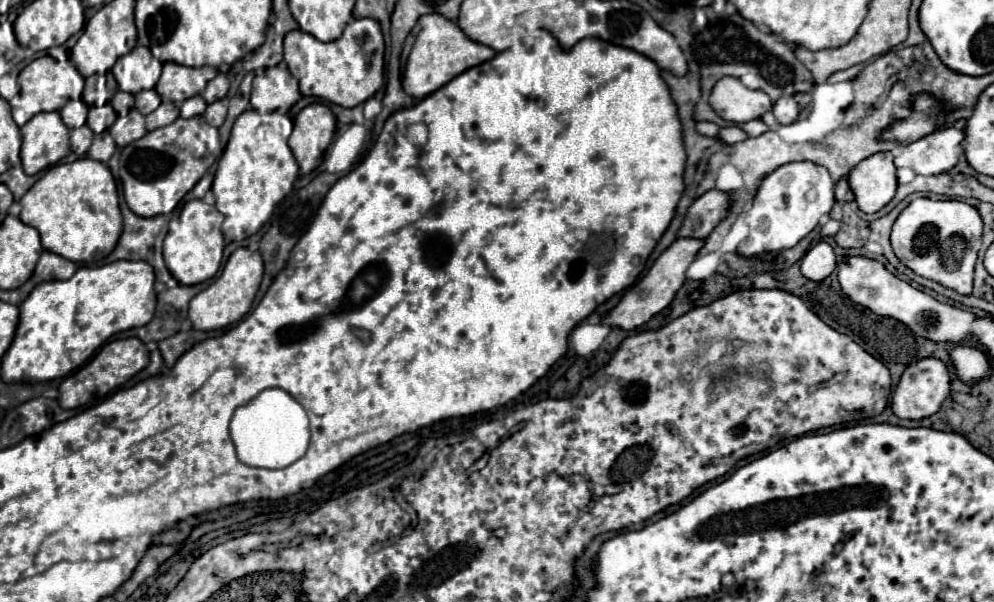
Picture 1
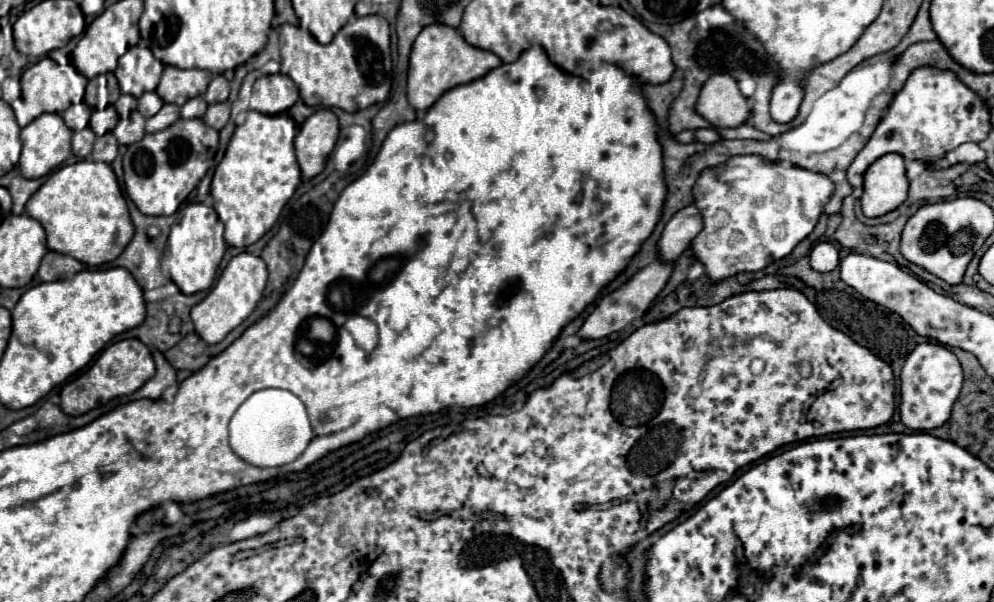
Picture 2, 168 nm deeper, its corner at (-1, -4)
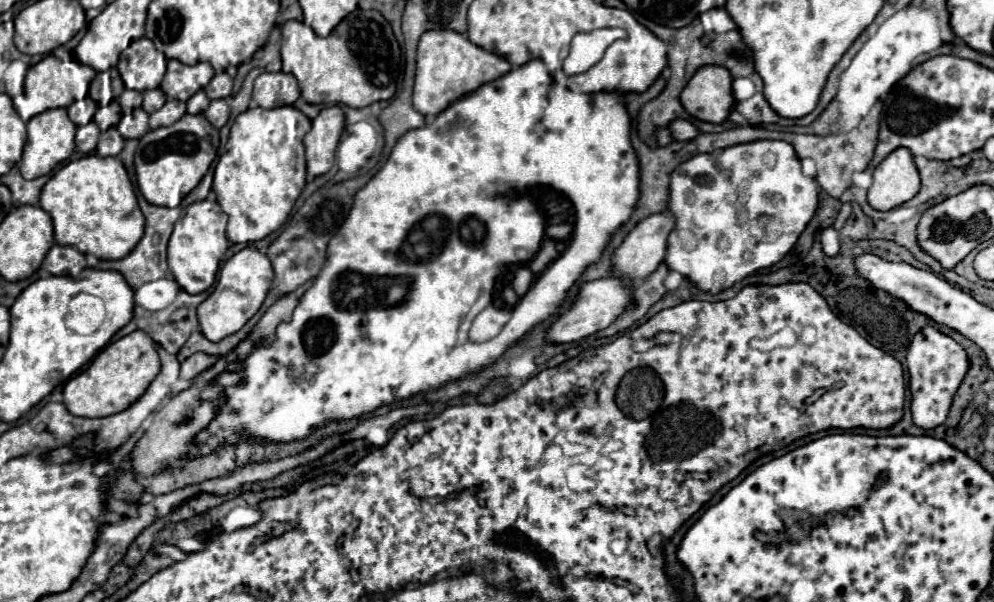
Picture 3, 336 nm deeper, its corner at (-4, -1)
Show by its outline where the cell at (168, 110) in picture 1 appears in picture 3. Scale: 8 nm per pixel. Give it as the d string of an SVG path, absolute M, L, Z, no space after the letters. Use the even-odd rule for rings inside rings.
M167 99L165 105L151 113L149 117L149 127L151 129L157 129L157 127L167 127L167 125L173 125L181 115L185 115L185 103L183 101L175 101L175 99Z

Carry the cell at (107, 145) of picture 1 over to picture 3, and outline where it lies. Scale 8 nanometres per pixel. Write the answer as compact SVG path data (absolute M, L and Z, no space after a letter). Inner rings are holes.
M111 127L109 131L101 133L101 139L97 143L97 155L101 155L101 157L107 157L107 155L115 157L123 149L123 145L125 145L125 139L121 137L121 133L115 127Z

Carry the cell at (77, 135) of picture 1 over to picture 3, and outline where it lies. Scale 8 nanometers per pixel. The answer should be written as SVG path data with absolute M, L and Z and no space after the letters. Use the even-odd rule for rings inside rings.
M93 121L77 129L77 135L75 135L77 151L81 151L81 153L93 153L95 147L97 147L97 141L99 141L99 127Z

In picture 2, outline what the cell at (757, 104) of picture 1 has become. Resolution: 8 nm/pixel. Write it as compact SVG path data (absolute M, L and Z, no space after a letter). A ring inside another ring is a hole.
M714 74L700 92L700 98L696 102L696 112L706 118L712 126L716 128L736 128L748 120L752 114L752 104L750 100L738 90L736 80L730 74Z

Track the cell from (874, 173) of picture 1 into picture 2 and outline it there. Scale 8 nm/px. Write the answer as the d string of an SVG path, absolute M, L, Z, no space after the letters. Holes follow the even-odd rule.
M884 154L868 166L864 174L864 194L860 198L864 216L882 216L898 208L906 196L908 180L904 158L900 154Z

